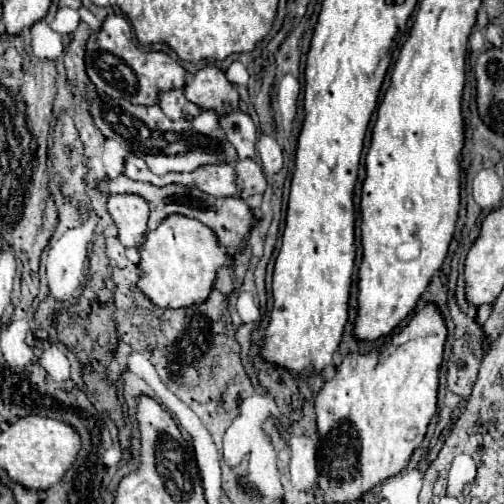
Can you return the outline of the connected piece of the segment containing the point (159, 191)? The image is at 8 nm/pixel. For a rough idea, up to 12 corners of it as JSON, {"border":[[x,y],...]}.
{"border":[[101,179],[105,195],[133,193],[149,205],[149,229],[169,213],[205,223],[237,251],[253,215],[239,197],[209,197],[185,185]]}

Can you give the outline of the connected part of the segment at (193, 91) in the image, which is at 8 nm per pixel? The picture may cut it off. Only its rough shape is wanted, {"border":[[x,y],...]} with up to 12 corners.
{"border":[[215,65],[199,69],[183,93],[201,109],[225,115],[239,93]]}

